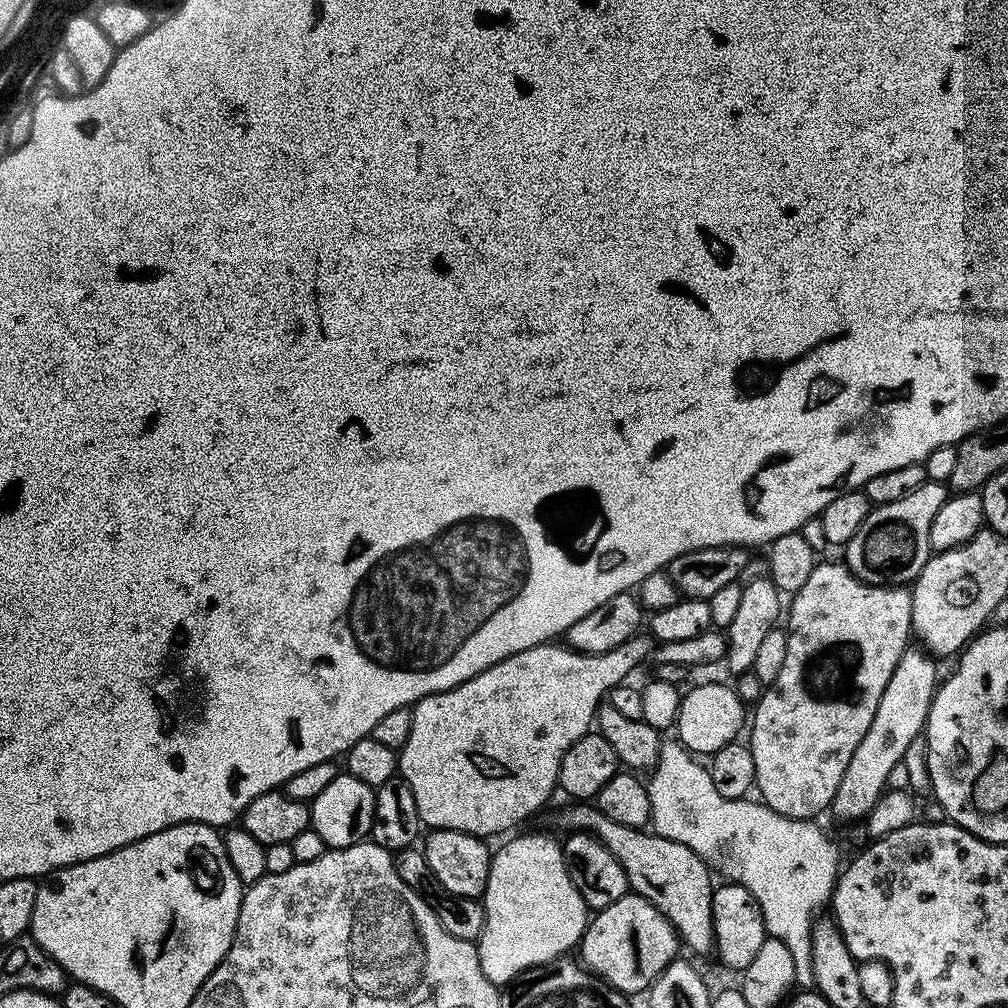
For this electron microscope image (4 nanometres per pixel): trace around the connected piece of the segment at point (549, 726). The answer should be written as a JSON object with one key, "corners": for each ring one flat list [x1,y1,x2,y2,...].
{"corners":[[638,634,633,640,627,640,627,642,622,646,618,646,614,650,610,650,609,652,603,652,602,654,586,654,585,652,576,652,574,649,567,647,560,642,535,644,535,646,530,650,522,650,518,654,514,654,510,658,506,658,502,662,498,662,494,666,490,666,488,669,486,669,486,671,479,672,479,674,477,674,474,678,470,678,466,682,462,682,458,686,454,686,450,690,446,690,445,692,432,692,426,698,417,700,414,707,412,708,412,725,410,726,410,738,406,738,406,746,404,748,399,749,398,752,398,772,399,775,404,777,404,781,407,782,407,784,410,786,411,792,414,793,414,802,418,802,418,814,420,815,421,825,427,826,429,829,432,830,438,828,449,828,450,830,458,830,459,832,469,832,471,836,479,836,481,838,493,838,492,836,498,835,499,832,509,831,508,833,511,833,513,830,516,830,511,830,511,828,516,828,519,826,520,823,523,822,523,820,530,819,531,816,534,815,535,812,538,811,539,808,542,807,543,804,551,798,552,791,554,793,557,791,560,782,560,767,562,766,562,758,566,758,566,750,570,750,570,746,574,746,574,742,578,742,578,738,582,738,583,736,588,735,590,729,593,727,596,718,596,710,600,707,602,701,605,699,606,693,611,689,617,688,618,685,625,683,625,681,629,679,628,675,630,675,631,672,634,671,635,668,638,667,639,664,647,658,647,656,649,659,649,657,653,655,653,641,649,639,647,635,645,636,646,637,644,637,644,634]]}

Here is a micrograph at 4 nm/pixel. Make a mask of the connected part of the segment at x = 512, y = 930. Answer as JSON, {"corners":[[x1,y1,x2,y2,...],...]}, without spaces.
{"corners":[[528,832,525,836,513,835,499,849,492,853,490,878,486,882,486,890,482,897,484,905,484,929,478,941,478,951,482,962,482,974,490,978,497,986,511,985,519,972,527,968,539,969,561,959,565,954,579,945,588,926,590,909,584,903,582,894,570,882,570,874,566,870,564,850,561,841,552,836,543,836,540,832]]}

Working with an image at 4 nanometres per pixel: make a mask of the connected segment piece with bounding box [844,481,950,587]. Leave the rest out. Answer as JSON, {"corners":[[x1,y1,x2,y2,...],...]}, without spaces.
{"corners":[[928,481,904,498,875,505,858,532,844,546,845,564,859,580,867,584,887,587,909,585,916,580,932,555,929,546,930,525,949,495,949,487,943,481]]}

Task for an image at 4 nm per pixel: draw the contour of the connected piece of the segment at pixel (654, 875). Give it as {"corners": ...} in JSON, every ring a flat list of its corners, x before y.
{"corners":[[584,802,572,806,565,814,564,820,573,824,573,829,591,832,597,836,618,858,622,870,626,870,628,887,633,893,646,898,676,928,681,945,692,952,711,953,714,948,712,938,712,893,714,883,709,865,694,850,682,846,682,842,670,842,670,838,657,836,651,830,641,830,622,826,606,814,602,814,591,803]]}

